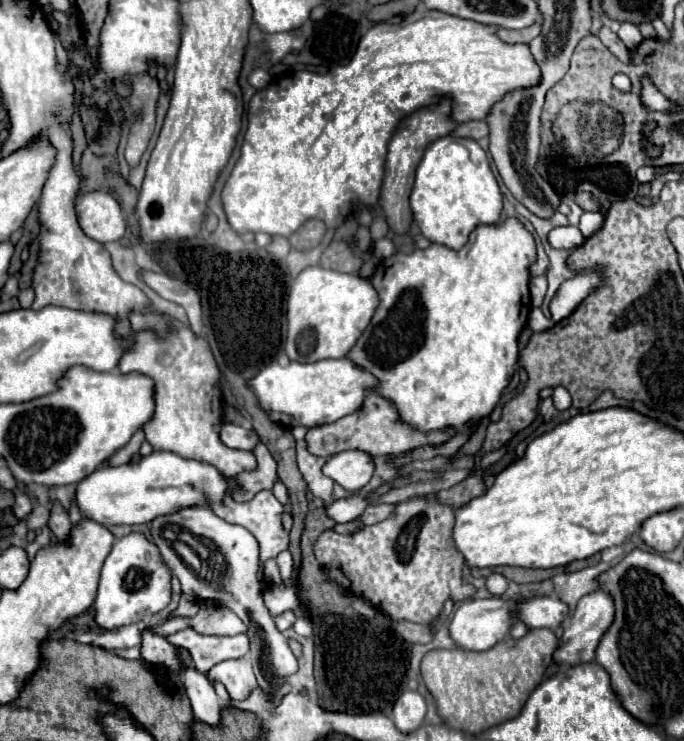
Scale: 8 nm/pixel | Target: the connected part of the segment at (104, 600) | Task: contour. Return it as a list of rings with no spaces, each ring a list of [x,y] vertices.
[[[140,533],[116,539],[104,561],[98,595],[94,601],[94,621],[98,627],[116,629],[136,623],[148,615],[162,611],[170,603],[170,571],[164,567],[158,547]]]

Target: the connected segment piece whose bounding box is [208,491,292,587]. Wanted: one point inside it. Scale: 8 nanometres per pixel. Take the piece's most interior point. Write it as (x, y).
(270, 522)

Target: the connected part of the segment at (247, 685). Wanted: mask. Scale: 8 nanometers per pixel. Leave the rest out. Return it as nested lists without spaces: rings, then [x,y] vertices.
[[[242,659],[224,661],[224,663],[214,665],[208,673],[208,679],[218,679],[220,683],[224,683],[232,699],[246,699],[248,693],[256,687],[254,671]]]

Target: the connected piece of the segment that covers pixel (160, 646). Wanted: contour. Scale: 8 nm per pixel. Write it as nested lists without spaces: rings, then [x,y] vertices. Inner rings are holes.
[[[148,629],[144,631],[144,639],[142,639],[142,657],[150,663],[164,663],[166,667],[172,669],[178,669],[180,665],[176,647],[170,645],[164,637],[150,633]]]

